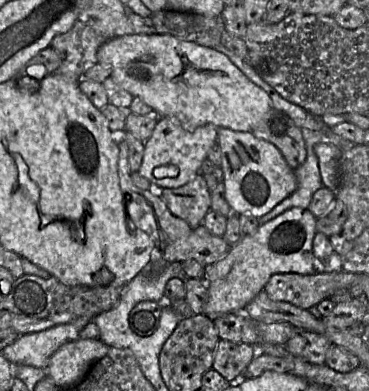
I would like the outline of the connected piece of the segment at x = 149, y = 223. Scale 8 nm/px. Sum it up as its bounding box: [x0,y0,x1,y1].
[118,142,231,266]

